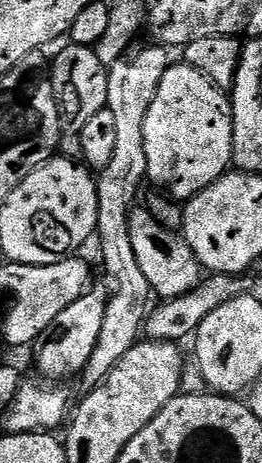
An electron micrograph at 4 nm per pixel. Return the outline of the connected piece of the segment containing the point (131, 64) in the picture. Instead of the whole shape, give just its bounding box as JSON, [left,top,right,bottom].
[80,44,172,392]

